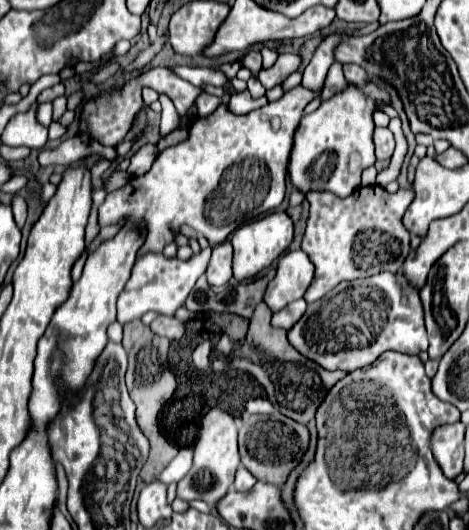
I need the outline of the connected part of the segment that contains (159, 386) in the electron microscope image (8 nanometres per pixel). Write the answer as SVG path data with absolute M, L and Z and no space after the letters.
M133 320L133 322L123 326L123 348L127 350L127 356L129 356L127 388L129 388L133 402L137 404L137 420L141 424L141 430L145 432L145 436L151 442L151 454L141 470L141 478L145 482L153 482L179 452L179 448L167 440L167 436L161 432L161 426L159 426L159 414L161 414L163 406L167 404L167 400L177 390L177 376L167 368L167 364L169 364L169 360L167 360L169 340L155 336L149 330L149 326L141 324L141 320Z

